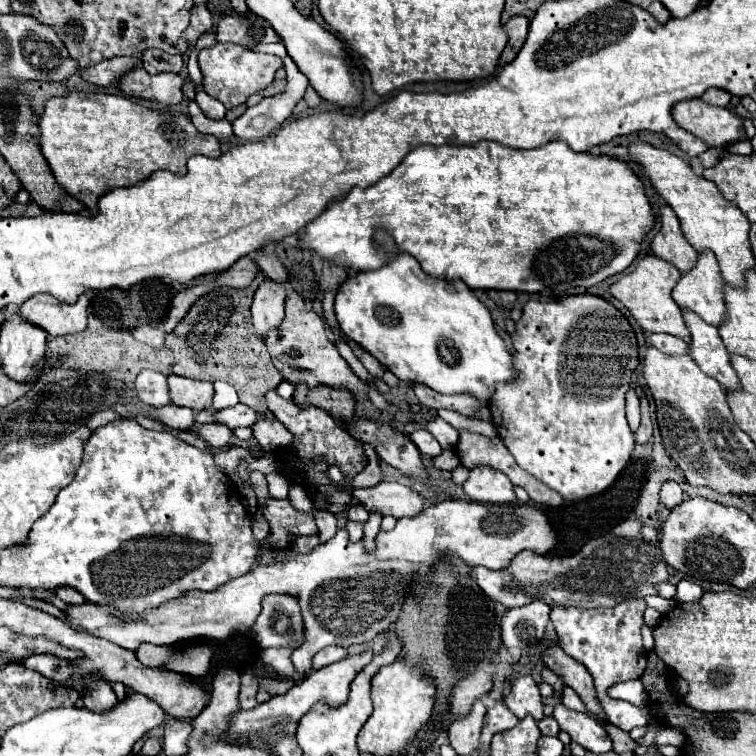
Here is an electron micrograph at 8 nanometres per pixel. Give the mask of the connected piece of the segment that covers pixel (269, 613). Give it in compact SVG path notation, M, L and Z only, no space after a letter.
M284 594L266 596L252 636L260 648L300 648L304 644L304 622L298 602Z

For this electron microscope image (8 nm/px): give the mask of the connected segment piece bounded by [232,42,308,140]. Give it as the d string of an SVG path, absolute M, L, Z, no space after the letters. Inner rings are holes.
M282 42L258 44L254 46L252 50L262 53L275 53L284 58L284 68L286 68L286 88L284 88L280 94L270 96L270 98L264 98L260 104L248 108L240 118L236 118L236 120L232 122L234 132L238 132L238 136L240 136L242 140L260 140L260 138L268 136L270 132L274 132L274 128L278 128L278 126L280 126L280 124L282 124L282 122L292 114L294 106L302 100L302 96L304 96L304 92L306 92L306 88L308 88L308 78L306 78L306 76L298 70L298 66L290 60L290 56L288 56Z

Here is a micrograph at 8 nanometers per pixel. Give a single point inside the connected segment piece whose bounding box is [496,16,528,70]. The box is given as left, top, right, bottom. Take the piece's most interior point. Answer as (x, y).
(516, 28)

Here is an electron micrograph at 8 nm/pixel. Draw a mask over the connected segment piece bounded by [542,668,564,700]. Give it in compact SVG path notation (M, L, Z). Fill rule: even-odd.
M542 668L542 680L544 680L544 682L548 682L548 684L554 688L554 692L556 692L556 694L554 694L554 698L556 698L556 700L560 700L560 698L562 698L564 682L562 682L562 680L552 672L552 670L548 670L548 668Z

